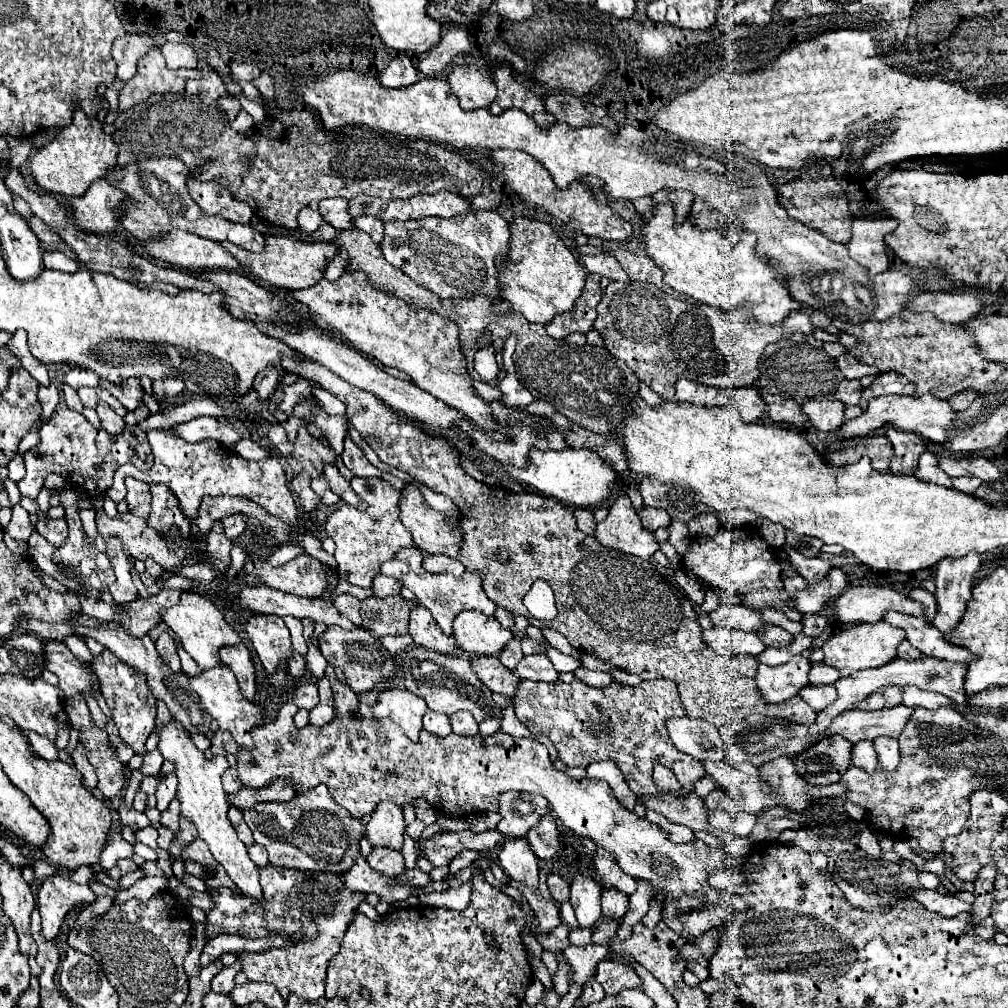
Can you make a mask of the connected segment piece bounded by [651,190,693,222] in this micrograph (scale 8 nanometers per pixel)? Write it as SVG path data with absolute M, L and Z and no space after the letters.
M661 190L661 192L655 192L651 198L655 204L671 202L677 222L683 222L683 218L691 212L691 204L693 204L693 194L685 190Z

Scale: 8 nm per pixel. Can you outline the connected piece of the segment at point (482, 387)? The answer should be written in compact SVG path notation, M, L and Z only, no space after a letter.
M473 380L473 387L477 394L488 402L499 402L501 399L501 392L487 383Z

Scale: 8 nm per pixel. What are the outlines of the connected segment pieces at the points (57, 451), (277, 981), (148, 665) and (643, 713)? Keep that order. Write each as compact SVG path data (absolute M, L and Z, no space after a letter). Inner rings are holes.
M57 408L49 424L41 426L39 434L41 434L39 446L25 454L27 474L23 480L17 482L21 496L33 500L37 498L49 474L59 474L69 484L83 490L109 490L113 484L113 474L119 466L135 464L135 468L143 472L153 466L153 454L149 442L145 440L145 432L139 426L125 426L119 438L113 438L103 428L95 428L83 414L69 408ZM69 432L79 432L79 434L69 438Z
M267 864L265 868L259 868L259 874L265 898L263 904L231 888L205 888L205 892L213 898L213 908L205 912L205 936L213 938L219 934L239 934L263 938L279 934L289 938L293 944L287 948L271 948L255 954L241 952L241 972L249 982L273 984L285 1002L293 992L307 1002L317 1002L325 994L327 964L339 952L347 926L353 922L359 904L365 902L365 894L349 892L341 874L331 872L301 872Z
M105 624L105 628L89 632L89 636L99 640L101 644L105 644L113 654L117 654L119 660L129 664L139 676L145 676L153 696L159 698L159 700L165 700L165 704L171 710L171 714L177 716L181 720L181 724L185 724L185 728L189 728L191 734L209 734L211 732L213 718L203 712L201 698L189 686L189 676L185 672L171 672L171 668L165 664L165 660L155 650L155 644L153 644L153 640L149 636L131 638L129 634L121 632L121 628L109 628L107 624Z
M521 680L517 686L515 694L515 714L521 724L525 724L533 734L545 734L559 750L559 760L565 762L567 766L581 766L587 768L591 762L599 760L611 760L619 766L623 772L629 788L637 796L655 796L659 788L653 782L653 764L661 762L669 770L675 772L681 790L681 796L689 796L693 792L693 784L701 780L707 772L703 768L703 762L693 760L693 756L679 752L667 732L665 722L669 718L679 718L685 716L685 706L681 704L677 684L673 680L643 680L639 686L621 686L621 684L611 684L605 690L591 688L579 680L573 680L571 684L565 684L561 680L555 682L531 682L531 680Z

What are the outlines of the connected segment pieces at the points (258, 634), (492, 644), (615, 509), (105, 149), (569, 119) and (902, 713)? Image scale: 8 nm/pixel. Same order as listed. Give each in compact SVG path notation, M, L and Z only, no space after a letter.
M257 614L245 624L245 630L267 674L277 670L277 662L291 658L293 652L289 630L281 618L271 614Z
M465 610L459 612L453 622L453 636L461 650L489 656L499 654L513 638L513 632L503 628L493 616L485 616L477 610Z
M627 494L617 496L613 506L609 508L609 516L601 524L597 524L595 538L603 546L615 548L625 554L633 554L641 560L649 560L659 550L653 532L641 526L639 516L633 510Z
M75 112L73 122L65 126L47 148L35 152L31 160L31 174L35 182L51 194L81 196L87 192L91 182L103 178L105 172L115 166L115 158L117 144L101 130L101 122L97 118L87 118L83 112Z
M553 94L545 98L545 110L557 118L557 122L567 122L571 128L603 124L607 130L619 130L617 122L603 110L573 94Z
M895 706L895 708L883 708L875 712L865 710L849 710L837 716L825 736L843 736L851 744L857 744L859 740L873 740L877 736L889 736L899 738L901 730L905 728L907 720L911 718L913 708L907 706Z

